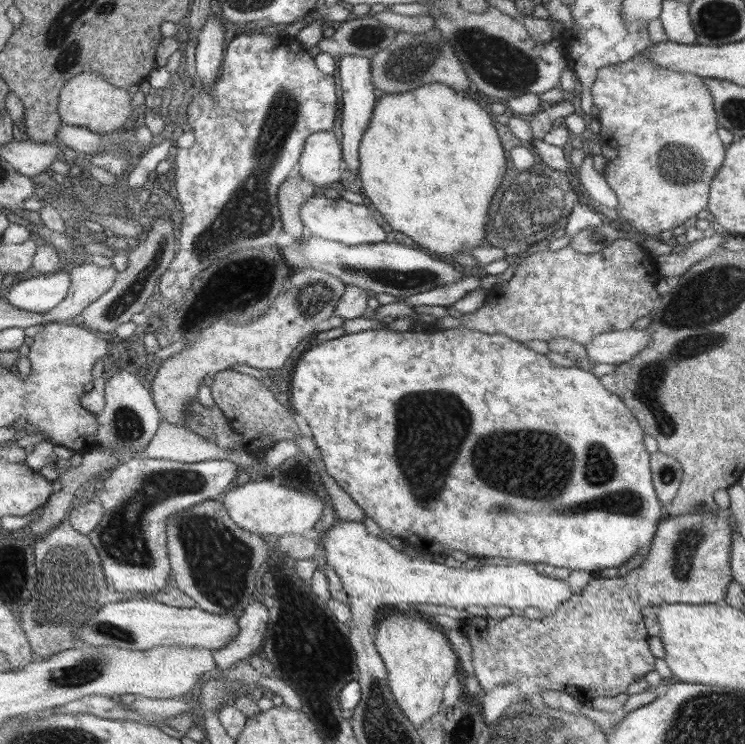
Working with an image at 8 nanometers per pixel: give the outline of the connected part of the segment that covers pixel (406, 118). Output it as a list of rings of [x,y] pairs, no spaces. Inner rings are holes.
[[[433,82],[411,90],[379,98],[370,124],[358,146],[358,176],[367,202],[373,204],[383,220],[421,248],[439,259],[450,259],[457,252],[468,252],[487,243],[487,225],[491,222],[490,202],[505,174],[505,154],[489,114],[473,100],[457,96],[449,87]]]

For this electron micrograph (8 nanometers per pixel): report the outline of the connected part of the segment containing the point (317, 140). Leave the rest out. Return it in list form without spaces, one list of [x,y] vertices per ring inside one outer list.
[[[333,131],[310,134],[294,172],[323,189],[323,184],[331,184],[339,178],[341,153]]]

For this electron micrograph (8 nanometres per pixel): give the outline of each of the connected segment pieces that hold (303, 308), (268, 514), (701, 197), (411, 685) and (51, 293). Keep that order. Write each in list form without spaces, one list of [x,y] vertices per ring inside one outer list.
[[[312,268],[291,273],[287,282],[287,292],[276,298],[269,310],[255,320],[235,326],[219,320],[203,329],[186,344],[185,349],[165,359],[159,367],[154,367],[149,374],[149,388],[161,420],[171,426],[185,426],[185,419],[181,418],[185,418],[186,406],[191,399],[195,399],[198,384],[204,376],[229,369],[232,364],[246,364],[263,370],[281,368],[299,341],[307,335],[313,337],[315,325],[334,314],[335,305],[346,287],[338,278]]]
[[[270,480],[249,481],[242,486],[235,486],[221,498],[221,503],[228,512],[229,518],[243,530],[259,536],[274,534],[307,535],[316,527],[318,518],[322,516],[325,501],[318,492],[309,491],[303,495],[301,491],[291,491]]]
[[[640,53],[625,62],[599,69],[597,77],[594,80],[594,85],[591,86],[589,92],[592,98],[592,104],[599,109],[598,115],[595,116],[595,121],[599,126],[598,135],[600,136],[600,140],[605,140],[608,146],[614,148],[615,152],[617,152],[617,156],[613,161],[607,161],[603,176],[610,186],[610,189],[618,198],[615,209],[619,219],[623,219],[631,225],[632,235],[638,238],[654,237],[660,232],[666,230],[671,231],[671,228],[683,225],[683,222],[685,222],[687,218],[695,218],[699,210],[703,210],[705,204],[707,204],[707,188],[710,188],[710,182],[713,180],[714,174],[720,169],[719,166],[722,166],[721,162],[724,161],[723,152],[726,152],[726,150],[723,150],[719,138],[717,138],[718,120],[715,120],[716,111],[714,110],[714,100],[704,80],[699,75],[652,66],[650,59],[646,58],[645,54]]]
[[[417,612],[387,615],[373,633],[374,647],[386,667],[388,685],[396,703],[416,728],[424,726],[427,718],[437,716],[441,690],[457,668],[455,654],[449,650],[445,636],[435,628],[435,623]]]
[[[64,270],[48,274],[47,276],[33,277],[14,284],[5,293],[5,298],[13,303],[16,307],[23,310],[33,311],[36,313],[46,313],[48,310],[55,308],[66,297],[70,288],[70,272]]]

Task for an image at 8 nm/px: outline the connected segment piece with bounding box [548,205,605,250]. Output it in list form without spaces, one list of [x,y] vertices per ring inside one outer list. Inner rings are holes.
[[[586,205],[574,206],[564,226],[565,234],[561,238],[550,238],[548,250],[559,250],[569,245],[569,239],[573,235],[578,234],[583,228],[599,226],[603,221],[603,216],[594,208],[588,208]]]

